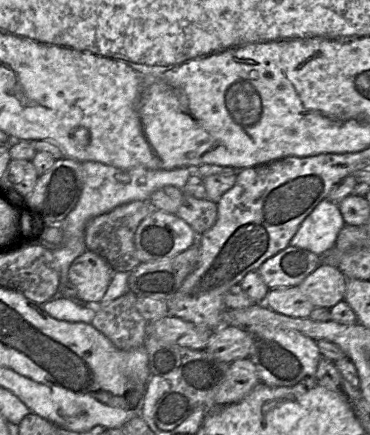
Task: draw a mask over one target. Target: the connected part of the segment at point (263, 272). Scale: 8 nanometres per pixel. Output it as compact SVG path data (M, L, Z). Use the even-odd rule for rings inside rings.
M288 245L256 270L269 289L298 286L322 263L321 256Z

